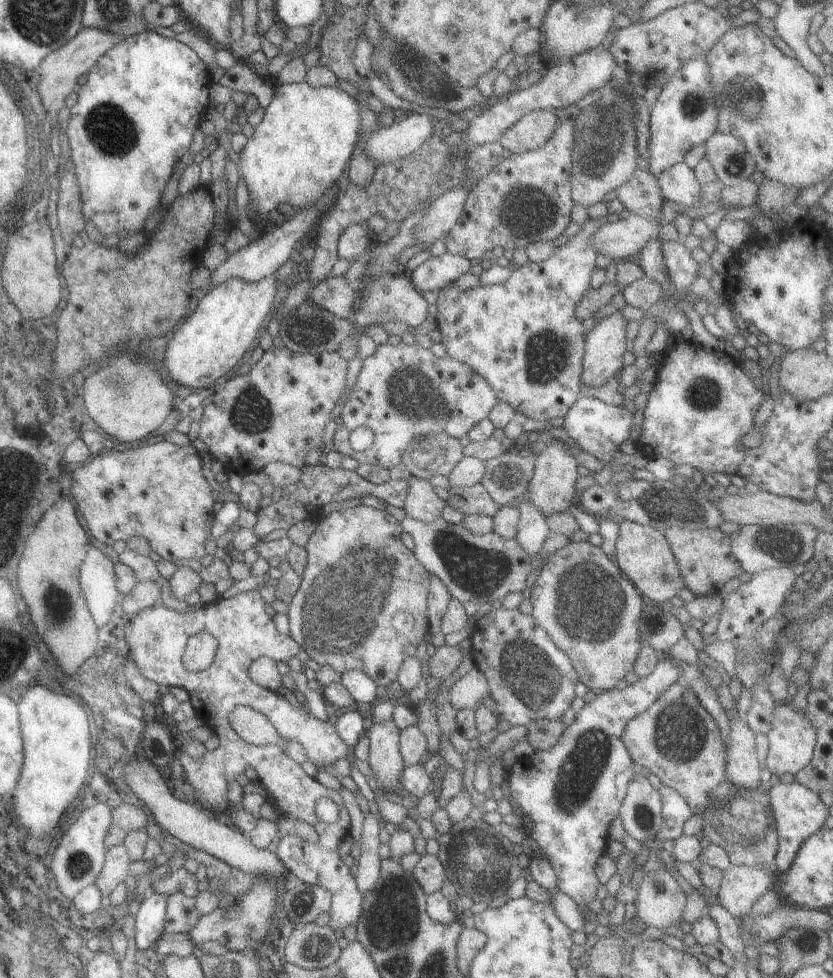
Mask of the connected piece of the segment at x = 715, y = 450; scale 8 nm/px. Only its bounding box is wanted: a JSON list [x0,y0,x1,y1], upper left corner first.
[638,335,766,479]

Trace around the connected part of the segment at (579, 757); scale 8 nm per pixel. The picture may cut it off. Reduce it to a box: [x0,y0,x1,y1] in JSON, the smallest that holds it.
[506,654,681,917]

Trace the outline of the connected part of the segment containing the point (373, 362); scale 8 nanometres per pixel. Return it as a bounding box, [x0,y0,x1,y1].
[329,342,495,470]

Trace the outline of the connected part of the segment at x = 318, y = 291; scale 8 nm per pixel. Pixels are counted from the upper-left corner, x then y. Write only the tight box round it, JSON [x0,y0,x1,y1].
[306,276,356,319]

